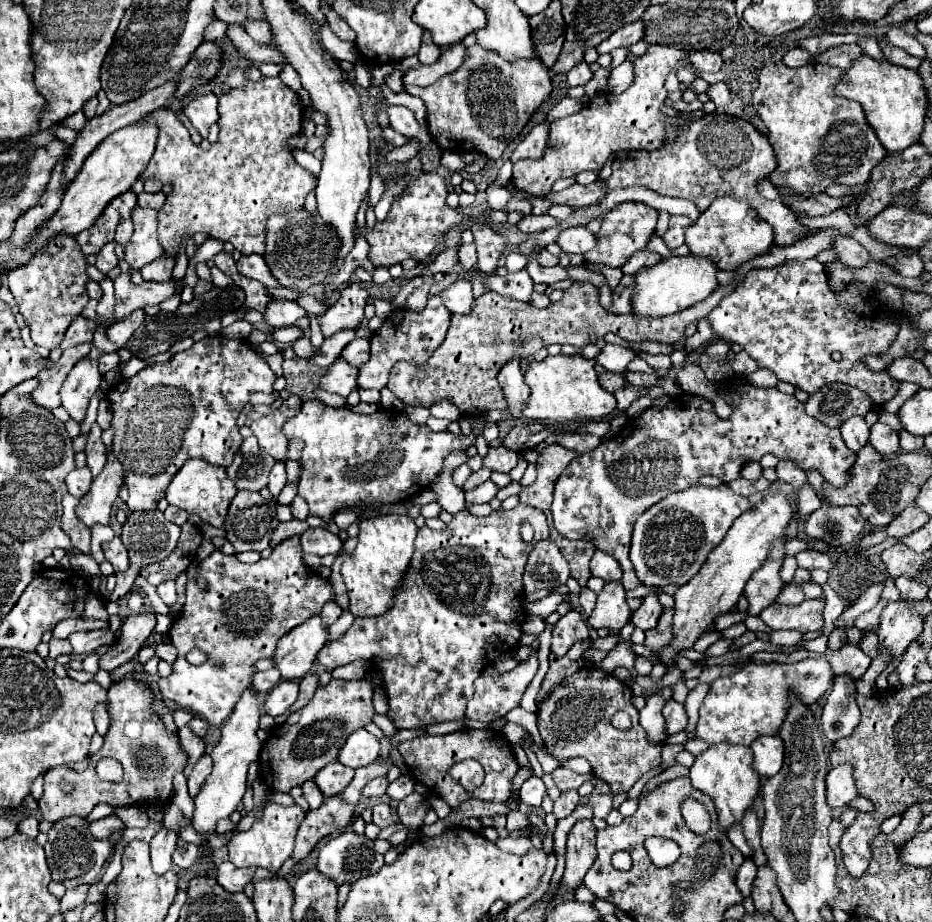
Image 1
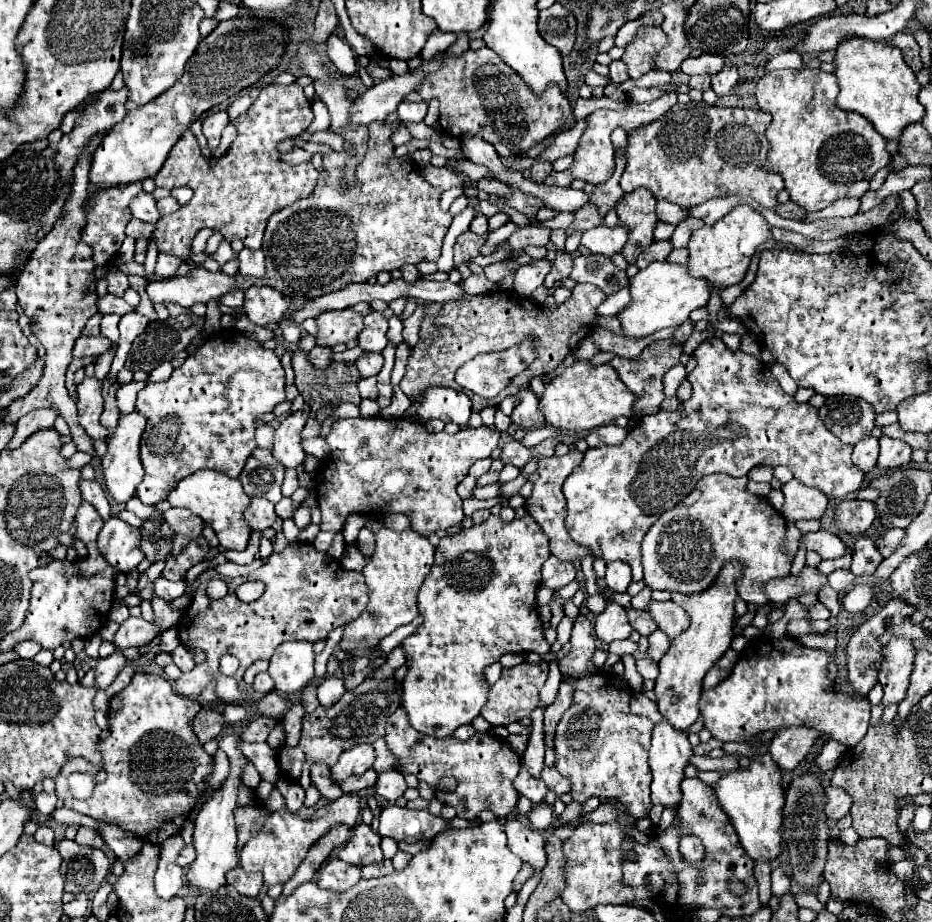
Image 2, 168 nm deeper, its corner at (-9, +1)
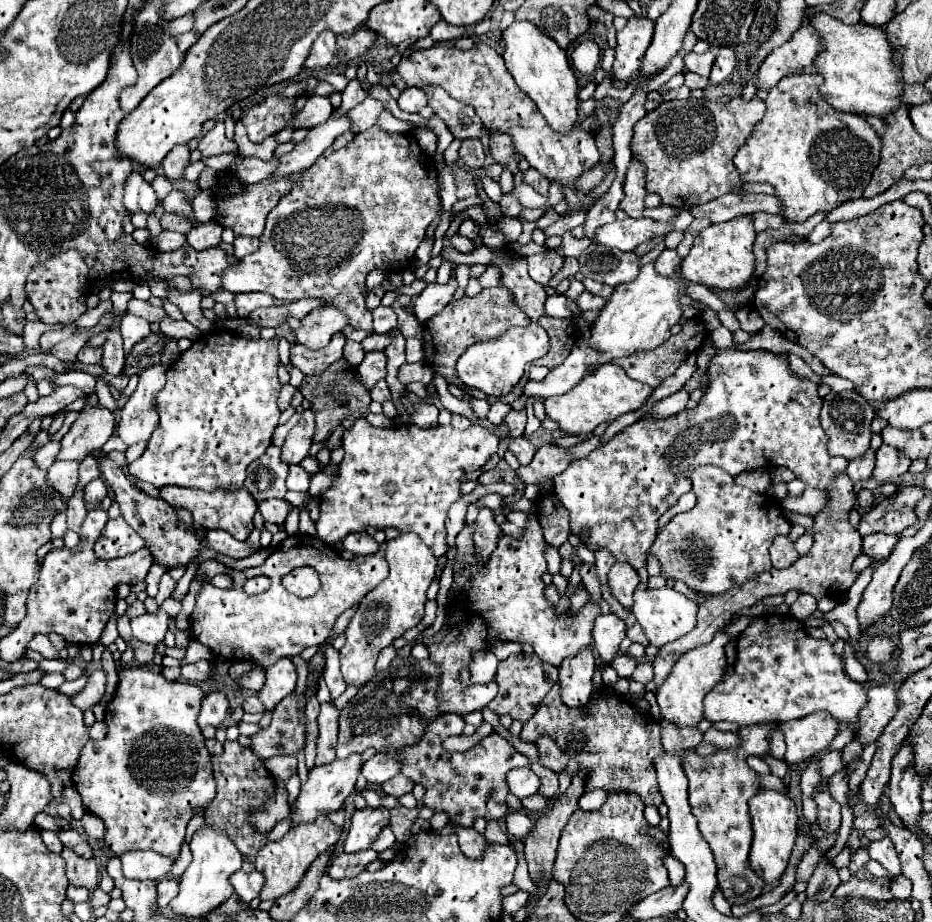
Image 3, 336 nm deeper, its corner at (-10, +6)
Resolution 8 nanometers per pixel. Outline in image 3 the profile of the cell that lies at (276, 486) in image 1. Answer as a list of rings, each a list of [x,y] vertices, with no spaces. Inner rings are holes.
[[[292,465],[286,485],[290,491],[308,491],[310,485],[310,473],[306,473],[300,465]]]

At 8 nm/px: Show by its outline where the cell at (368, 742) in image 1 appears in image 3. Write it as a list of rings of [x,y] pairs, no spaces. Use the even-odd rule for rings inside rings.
[[[354,753],[352,757],[346,757],[344,761],[340,759],[334,759],[332,763],[328,765],[322,765],[322,767],[314,767],[308,775],[308,781],[302,785],[302,791],[300,791],[300,797],[298,801],[294,803],[292,811],[294,811],[294,823],[302,823],[302,821],[312,821],[316,819],[318,815],[324,815],[328,811],[336,811],[342,807],[344,799],[354,793],[354,785],[356,785],[356,779],[360,775],[360,767],[362,767],[362,755]]]

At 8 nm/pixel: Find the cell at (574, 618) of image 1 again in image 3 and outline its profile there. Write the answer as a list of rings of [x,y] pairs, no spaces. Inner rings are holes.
[[[580,649],[576,657],[566,657],[560,665],[562,701],[570,707],[582,707],[592,695],[592,675],[594,675],[594,653],[592,649]]]

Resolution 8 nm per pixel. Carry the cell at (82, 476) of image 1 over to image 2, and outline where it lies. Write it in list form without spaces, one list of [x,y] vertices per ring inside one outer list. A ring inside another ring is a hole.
[[[81,480],[79,488],[81,488],[83,500],[89,502],[91,506],[95,506],[95,510],[101,514],[103,520],[109,520],[111,518],[111,510],[109,510],[109,502],[107,502],[103,486],[97,480]]]

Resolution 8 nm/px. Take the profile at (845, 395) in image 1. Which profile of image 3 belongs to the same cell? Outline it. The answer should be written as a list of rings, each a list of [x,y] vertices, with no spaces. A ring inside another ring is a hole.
[[[842,391],[842,393],[828,393],[824,397],[824,407],[820,413],[822,427],[828,435],[828,451],[830,455],[842,455],[846,459],[854,459],[862,455],[870,445],[870,421],[876,417],[874,409],[856,393],[856,391]]]

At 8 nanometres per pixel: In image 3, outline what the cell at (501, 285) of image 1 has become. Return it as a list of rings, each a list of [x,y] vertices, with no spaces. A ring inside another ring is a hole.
[[[544,251],[540,255],[530,255],[526,257],[528,261],[528,273],[530,277],[540,283],[540,285],[546,285],[550,281],[552,275],[558,273],[558,269],[562,267],[564,263],[564,257],[556,255],[554,251]]]

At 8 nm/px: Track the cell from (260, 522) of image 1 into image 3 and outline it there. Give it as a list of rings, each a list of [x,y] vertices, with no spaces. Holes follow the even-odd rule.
[[[268,499],[268,501],[258,503],[258,511],[262,513],[264,521],[276,523],[276,525],[282,525],[286,521],[290,509],[292,509],[292,505],[282,499]]]

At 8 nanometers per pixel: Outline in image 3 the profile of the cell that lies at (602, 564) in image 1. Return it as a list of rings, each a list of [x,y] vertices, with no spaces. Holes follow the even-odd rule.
[[[614,563],[612,569],[608,571],[608,585],[612,595],[624,605],[624,607],[632,607],[632,593],[638,585],[638,573],[624,563]]]

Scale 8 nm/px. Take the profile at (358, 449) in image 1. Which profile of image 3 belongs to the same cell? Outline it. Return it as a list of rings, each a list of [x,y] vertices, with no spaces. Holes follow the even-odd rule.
[[[356,419],[344,433],[344,459],[332,487],[320,495],[320,519],[316,535],[324,543],[338,543],[350,531],[364,531],[368,525],[384,529],[398,527],[402,533],[416,533],[442,557],[446,545],[446,515],[460,493],[460,479],[480,469],[498,451],[498,437],[480,425],[460,431],[452,425],[422,429],[418,425],[374,427]]]

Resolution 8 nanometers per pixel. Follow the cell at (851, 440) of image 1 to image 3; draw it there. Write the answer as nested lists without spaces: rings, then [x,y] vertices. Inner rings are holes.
[[[868,449],[864,455],[860,457],[854,457],[846,469],[846,475],[858,483],[858,481],[864,481],[872,475],[872,469],[874,469],[874,461],[876,461],[876,451],[874,449]]]

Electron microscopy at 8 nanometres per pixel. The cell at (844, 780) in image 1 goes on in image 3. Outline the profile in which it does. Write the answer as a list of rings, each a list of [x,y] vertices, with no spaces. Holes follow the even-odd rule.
[[[818,791],[814,801],[818,805],[818,825],[828,833],[836,833],[840,829],[840,803],[828,791]]]

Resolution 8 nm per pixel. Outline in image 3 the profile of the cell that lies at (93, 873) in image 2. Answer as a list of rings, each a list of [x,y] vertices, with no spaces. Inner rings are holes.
[[[66,847],[62,849],[62,857],[66,861],[66,873],[68,873],[70,885],[86,887],[88,891],[94,891],[98,885],[98,873],[100,873],[100,865],[96,857],[84,859]]]

